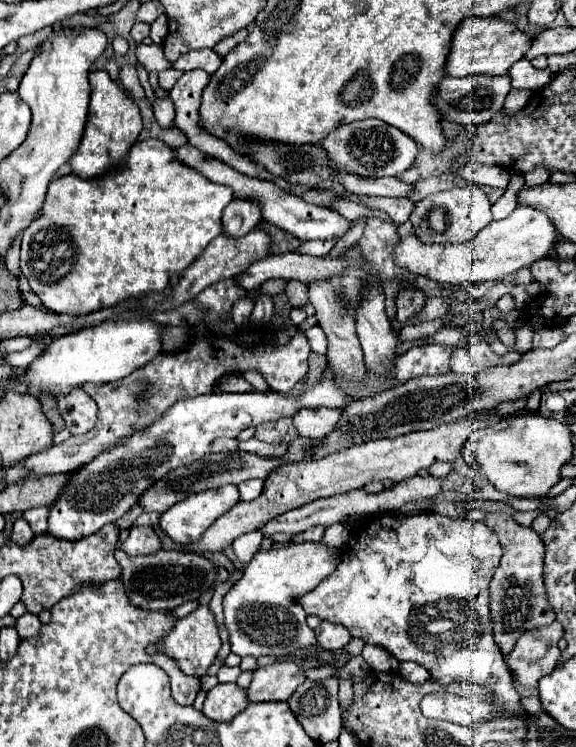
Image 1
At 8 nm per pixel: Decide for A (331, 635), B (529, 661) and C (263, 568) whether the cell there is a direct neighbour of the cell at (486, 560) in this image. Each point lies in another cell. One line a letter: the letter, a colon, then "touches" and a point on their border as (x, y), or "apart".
A: touches (341, 625)
B: touches (510, 670)
C: touches (317, 585)

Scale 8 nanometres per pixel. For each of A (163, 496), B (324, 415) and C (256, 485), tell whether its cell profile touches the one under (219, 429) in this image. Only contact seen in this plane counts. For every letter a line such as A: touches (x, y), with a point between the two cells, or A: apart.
A: touches (168, 473)
B: touches (317, 407)
C: apart

